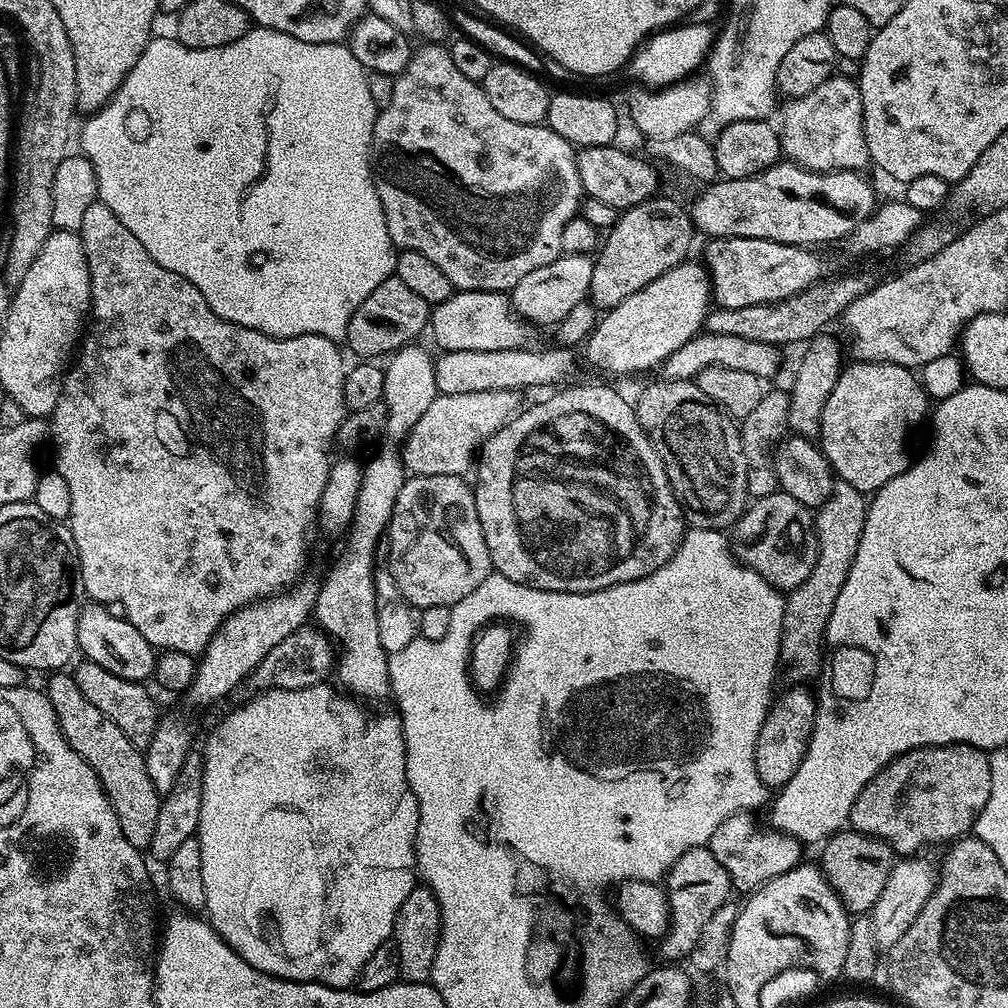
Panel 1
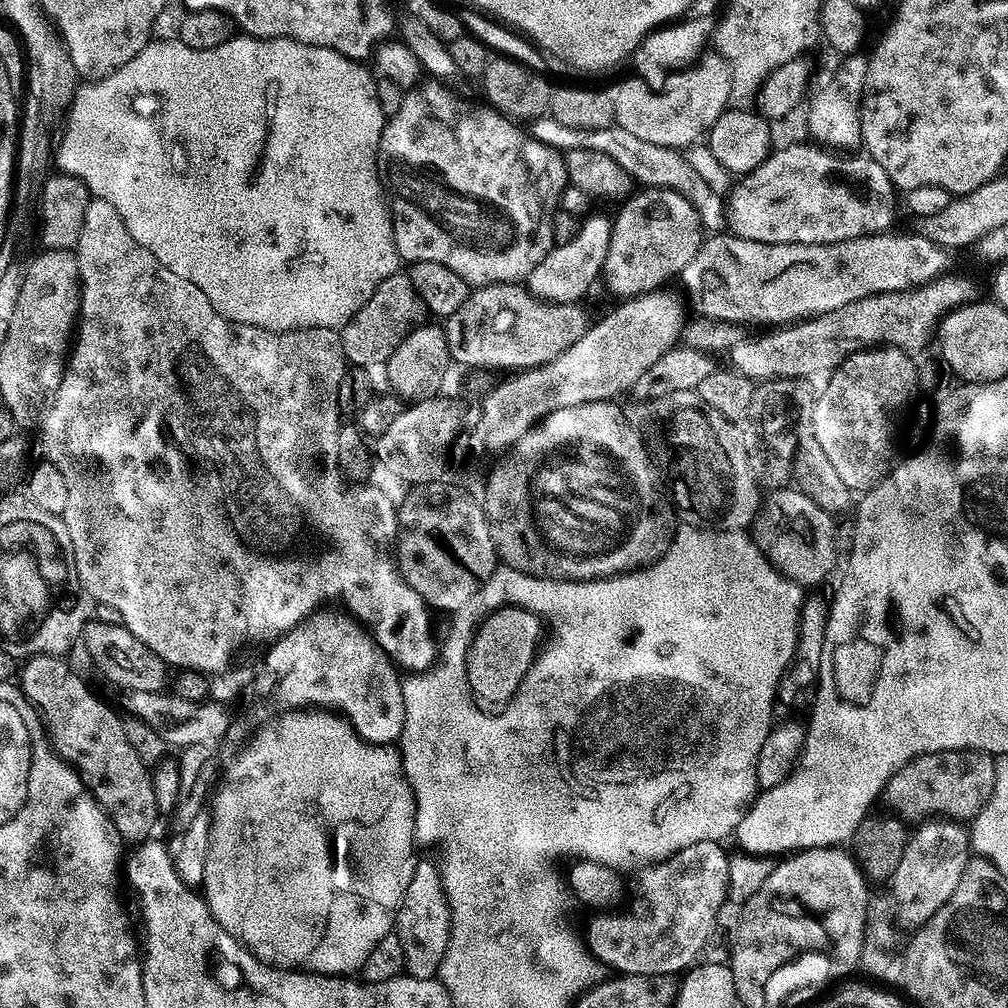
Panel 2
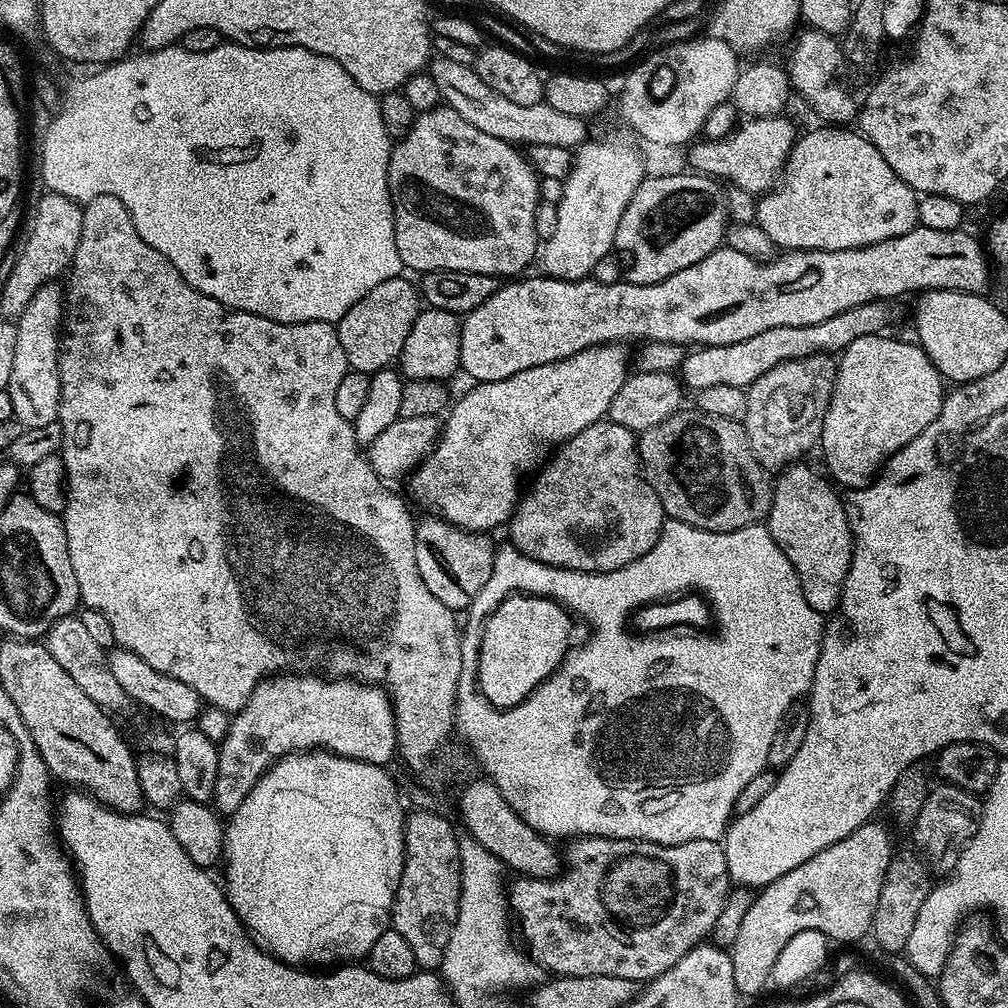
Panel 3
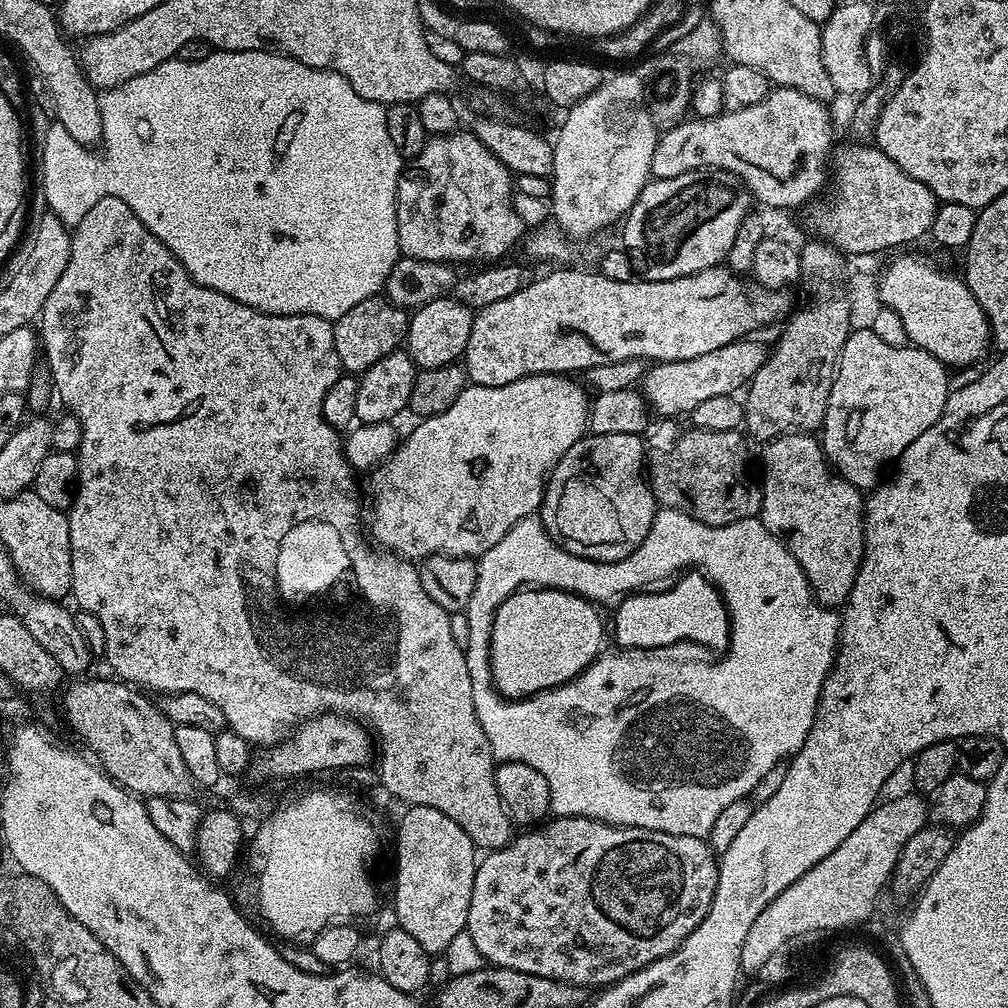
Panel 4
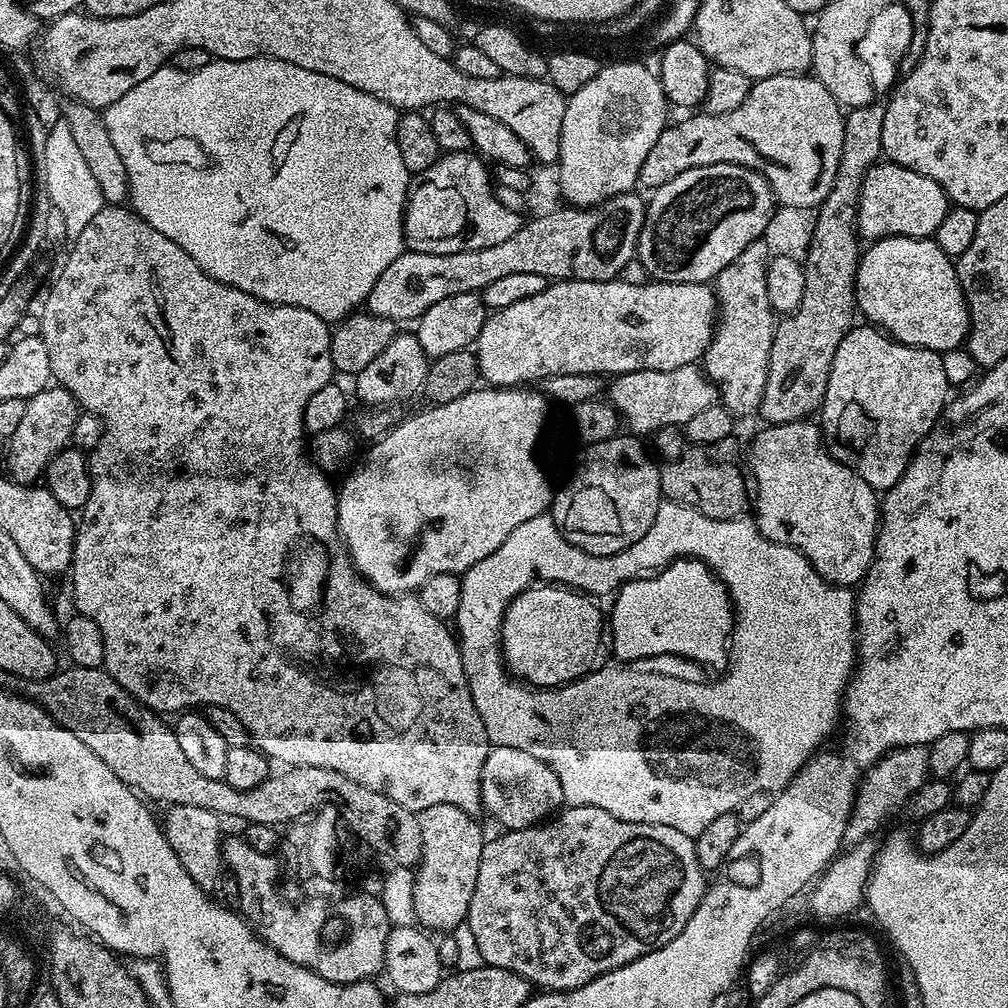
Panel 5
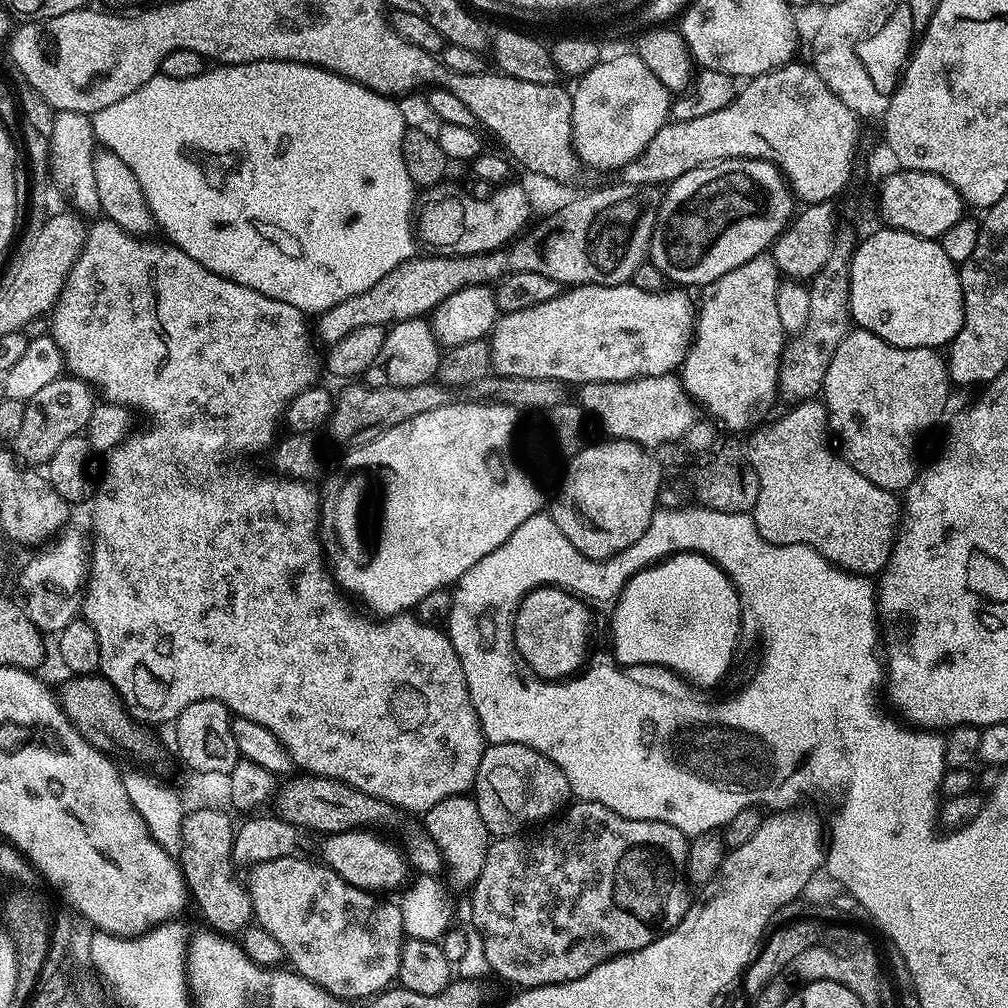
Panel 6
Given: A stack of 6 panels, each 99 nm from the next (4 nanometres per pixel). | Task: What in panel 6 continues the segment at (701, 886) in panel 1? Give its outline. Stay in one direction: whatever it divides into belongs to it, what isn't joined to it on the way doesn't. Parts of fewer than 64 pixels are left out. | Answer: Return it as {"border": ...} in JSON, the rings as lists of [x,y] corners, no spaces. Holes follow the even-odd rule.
{"border":[[[582,800],[565,807],[559,818],[553,819],[544,827],[536,830],[541,830],[541,832],[533,831],[531,834],[517,834],[493,839],[488,846],[486,862],[482,866],[482,874],[470,888],[470,892],[472,892],[472,920],[476,923],[473,924],[475,931],[480,933],[484,943],[489,969],[493,973],[497,972],[502,979],[521,989],[542,988],[546,985],[565,984],[568,981],[581,980],[583,976],[590,974],[597,966],[605,964],[608,960],[613,960],[616,956],[625,956],[627,952],[637,952],[643,948],[648,948],[650,942],[654,942],[660,936],[665,936],[667,932],[671,932],[672,928],[678,926],[682,922],[682,918],[688,915],[690,903],[688,891],[690,888],[686,883],[684,863],[688,857],[690,840],[674,826],[657,820],[628,820],[625,816],[619,816],[614,810],[602,806],[599,802]]]}

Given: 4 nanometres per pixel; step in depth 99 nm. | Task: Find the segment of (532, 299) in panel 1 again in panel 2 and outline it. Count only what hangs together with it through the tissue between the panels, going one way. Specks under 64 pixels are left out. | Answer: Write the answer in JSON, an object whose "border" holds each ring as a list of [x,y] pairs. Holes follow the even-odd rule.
{"border":[[[604,216],[583,217],[582,223],[575,233],[564,244],[555,245],[534,266],[534,270],[526,277],[526,287],[529,292],[544,300],[555,300],[560,304],[574,304],[583,301],[583,296],[592,288],[592,283],[601,275],[606,262],[606,250],[610,246],[612,220]]]}

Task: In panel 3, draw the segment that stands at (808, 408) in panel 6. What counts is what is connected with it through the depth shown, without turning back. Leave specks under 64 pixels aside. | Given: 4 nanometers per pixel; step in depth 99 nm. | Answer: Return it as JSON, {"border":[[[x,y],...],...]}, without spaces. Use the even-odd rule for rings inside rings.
{"border":[[[804,462],[783,469],[774,484],[766,526],[774,542],[778,542],[782,554],[790,558],[790,566],[794,566],[798,574],[806,602],[822,614],[832,614],[840,606],[854,541],[845,501],[835,492],[837,489],[825,480],[814,469],[807,468]]]}

